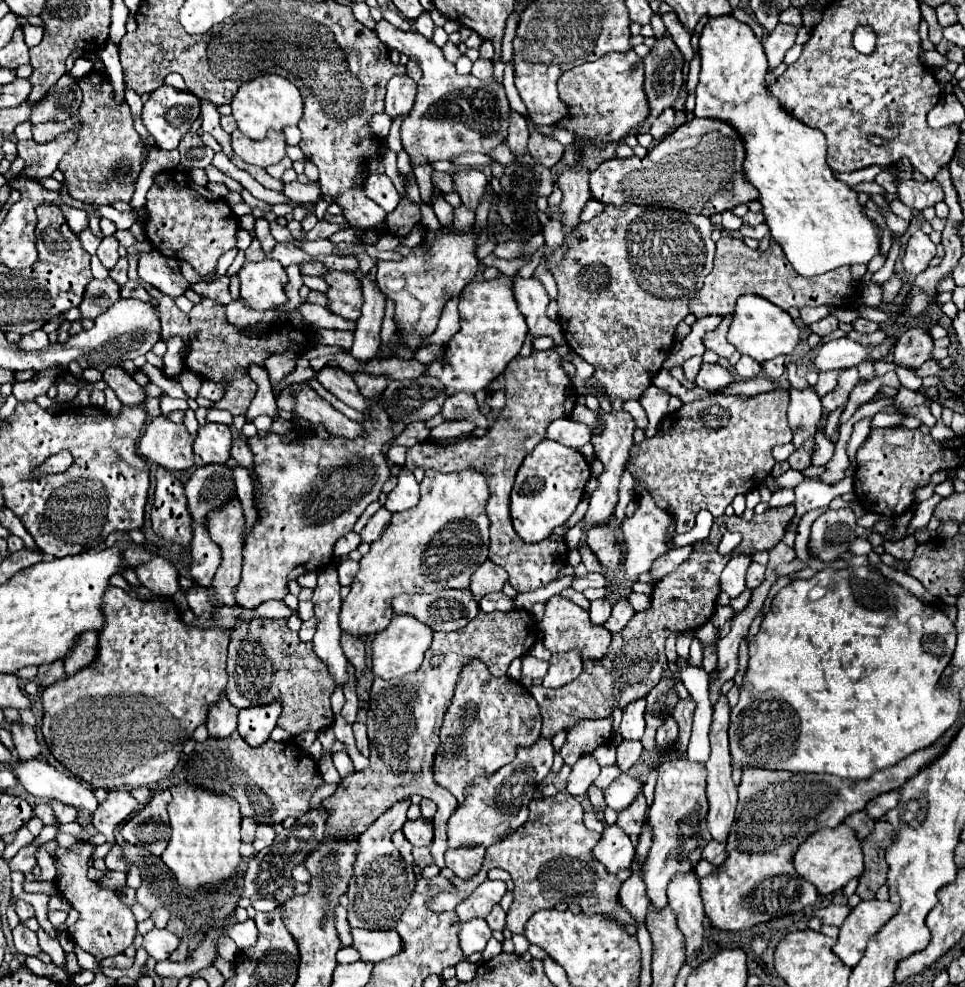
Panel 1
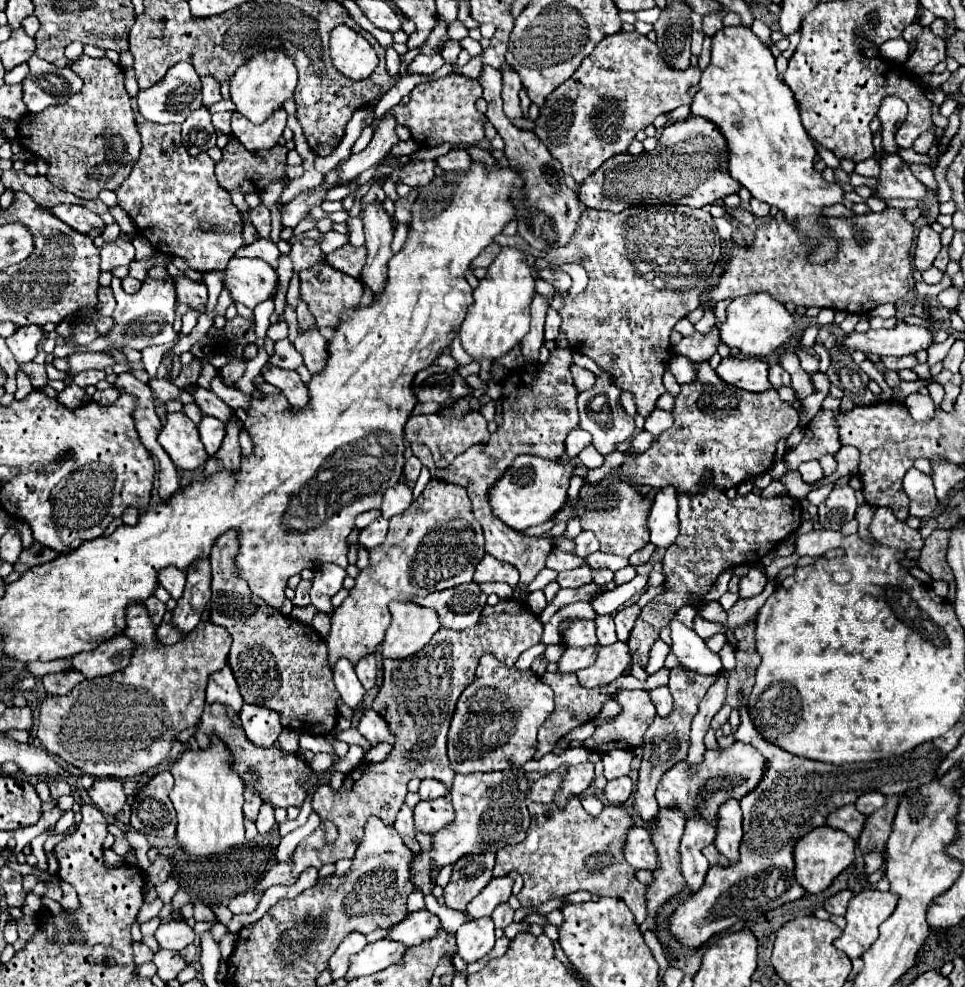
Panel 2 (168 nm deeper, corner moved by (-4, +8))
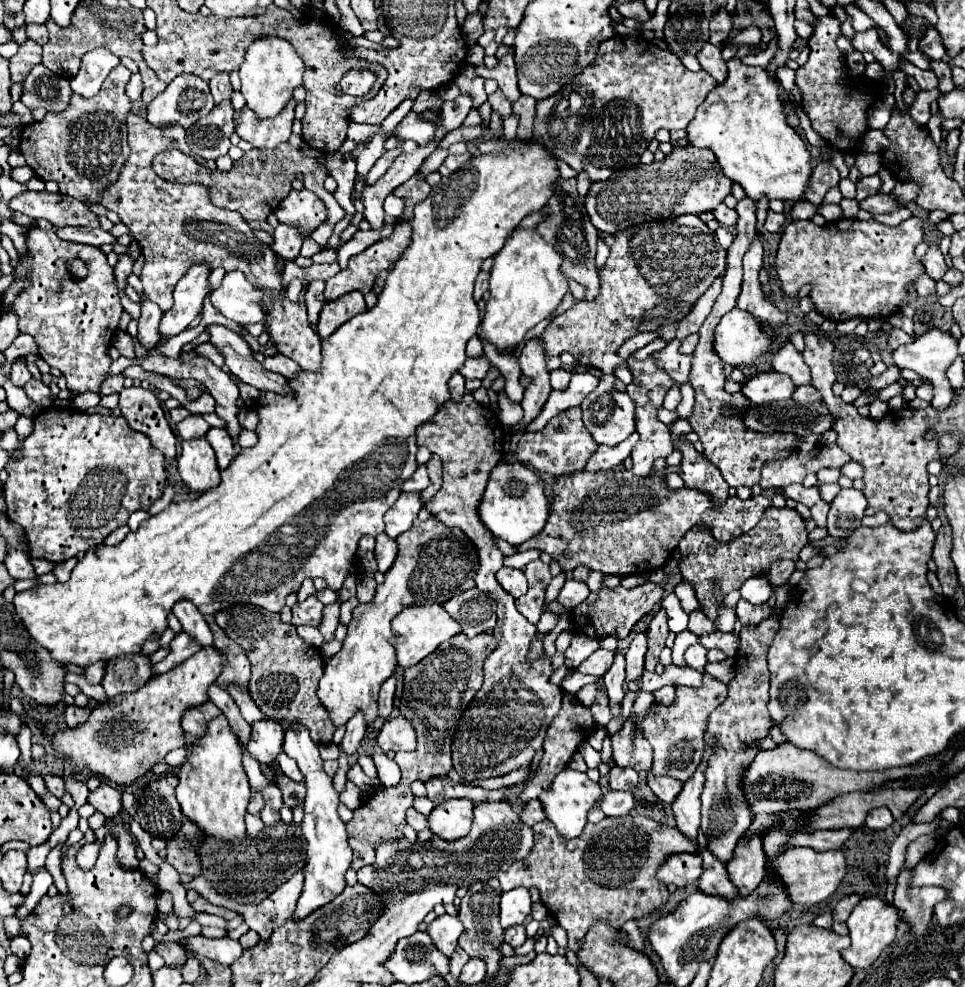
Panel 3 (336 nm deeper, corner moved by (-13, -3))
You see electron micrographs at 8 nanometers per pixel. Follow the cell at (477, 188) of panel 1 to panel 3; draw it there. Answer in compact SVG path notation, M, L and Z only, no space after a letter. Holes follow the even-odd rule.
M466 152L466 154L460 154L460 156L454 156L454 154L450 154L446 160L444 160L444 164L440 166L440 174L442 176L448 176L448 174L452 174L452 172L456 172L458 168L462 168L462 164L466 164L466 160L470 160L470 152Z

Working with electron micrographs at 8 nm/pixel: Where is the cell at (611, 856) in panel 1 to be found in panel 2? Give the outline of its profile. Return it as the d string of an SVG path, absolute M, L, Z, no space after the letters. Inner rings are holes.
M633 827L629 829L627 845L625 845L625 859L635 867L635 869L647 869L655 871L659 869L659 857L657 849L651 841L651 833L643 827Z

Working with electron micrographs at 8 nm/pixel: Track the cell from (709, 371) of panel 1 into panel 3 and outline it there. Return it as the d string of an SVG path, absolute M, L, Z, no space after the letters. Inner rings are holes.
M760 372L742 384L742 394L754 404L770 404L790 398L794 388L794 382L784 374Z

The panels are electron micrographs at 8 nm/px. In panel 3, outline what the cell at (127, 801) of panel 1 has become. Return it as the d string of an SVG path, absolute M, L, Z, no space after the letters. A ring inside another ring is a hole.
M102 782L94 792L90 792L88 802L106 818L116 818L118 814L122 814L122 792L118 792L106 782Z

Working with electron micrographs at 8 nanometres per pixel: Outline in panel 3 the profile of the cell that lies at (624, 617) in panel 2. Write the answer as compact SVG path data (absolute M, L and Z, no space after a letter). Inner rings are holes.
M638 632L626 652L626 680L636 680L644 672L646 632Z

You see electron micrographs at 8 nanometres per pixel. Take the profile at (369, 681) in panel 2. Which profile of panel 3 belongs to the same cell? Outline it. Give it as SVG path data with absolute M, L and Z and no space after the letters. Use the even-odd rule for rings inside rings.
M390 676L382 688L380 688L380 696L378 696L378 714L382 718L388 718L392 712L392 702L394 702L394 690L396 690L396 680Z

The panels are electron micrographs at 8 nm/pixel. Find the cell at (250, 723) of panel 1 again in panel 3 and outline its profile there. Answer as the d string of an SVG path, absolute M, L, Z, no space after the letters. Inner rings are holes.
M260 720L252 724L252 738L248 742L250 754L264 766L276 760L282 752L282 726L274 720Z

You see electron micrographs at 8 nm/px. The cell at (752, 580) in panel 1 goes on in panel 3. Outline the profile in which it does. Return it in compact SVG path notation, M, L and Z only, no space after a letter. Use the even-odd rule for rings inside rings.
M740 598L738 606L736 606L736 614L738 614L742 624L758 624L764 618L770 616L770 604L768 602L764 602L764 604L752 604L752 602Z

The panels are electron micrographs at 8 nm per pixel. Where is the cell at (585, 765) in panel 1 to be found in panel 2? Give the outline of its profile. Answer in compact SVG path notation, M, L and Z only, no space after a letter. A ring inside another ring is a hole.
M581 763L581 765L573 765L567 769L563 781L561 781L561 787L559 791L555 793L555 805L559 809L565 807L565 803L571 799L571 797L579 797L587 787L589 783L593 781L593 763Z

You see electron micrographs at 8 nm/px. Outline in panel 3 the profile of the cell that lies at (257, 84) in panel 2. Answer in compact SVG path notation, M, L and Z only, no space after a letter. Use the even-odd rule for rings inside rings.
M264 36L256 40L246 50L246 60L240 66L240 80L242 80L242 96L246 98L246 106L254 110L260 120L276 116L290 100L292 92L302 86L304 64L296 50L286 40Z

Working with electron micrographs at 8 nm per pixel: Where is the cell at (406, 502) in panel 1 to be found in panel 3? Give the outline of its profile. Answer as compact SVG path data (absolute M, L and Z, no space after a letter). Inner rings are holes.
M402 492L400 498L394 502L394 506L384 516L386 534L390 538L396 538L400 532L410 530L420 508L422 508L422 502L418 498L418 492Z

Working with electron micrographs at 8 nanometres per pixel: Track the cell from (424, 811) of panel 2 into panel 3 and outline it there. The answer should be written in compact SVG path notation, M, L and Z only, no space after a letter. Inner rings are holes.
M466 798L448 800L446 804L436 806L428 816L430 830L442 840L464 838L472 826L472 808L474 808L474 802Z

